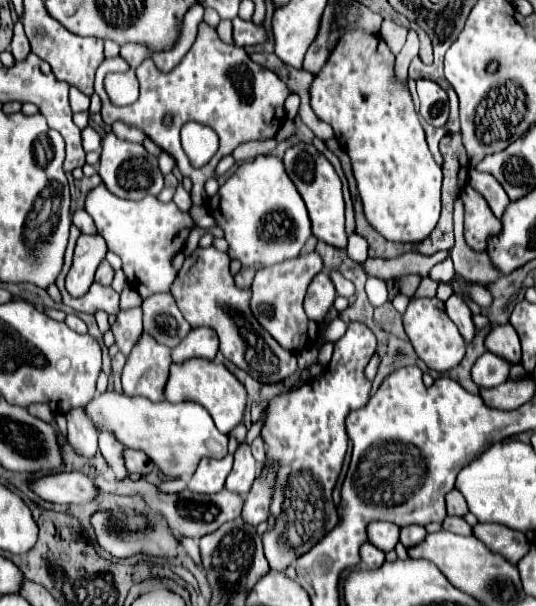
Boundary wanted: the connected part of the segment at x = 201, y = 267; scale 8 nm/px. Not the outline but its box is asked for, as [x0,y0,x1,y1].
[171,247,299,383]

